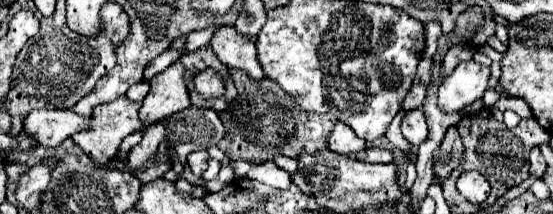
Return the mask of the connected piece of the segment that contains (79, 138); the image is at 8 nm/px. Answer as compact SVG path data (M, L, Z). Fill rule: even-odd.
M126 97L98 105L92 113L92 129L74 133L72 139L94 163L102 165L116 155L126 135L144 129L138 119L138 109L140 103L132 103Z

